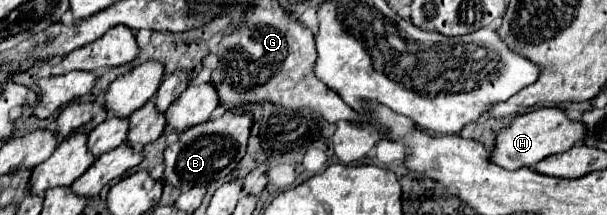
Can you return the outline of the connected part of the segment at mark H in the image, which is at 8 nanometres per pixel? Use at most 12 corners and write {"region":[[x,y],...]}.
{"region":[[557,107],[517,115],[495,137],[491,163],[533,167],[583,141]]}

